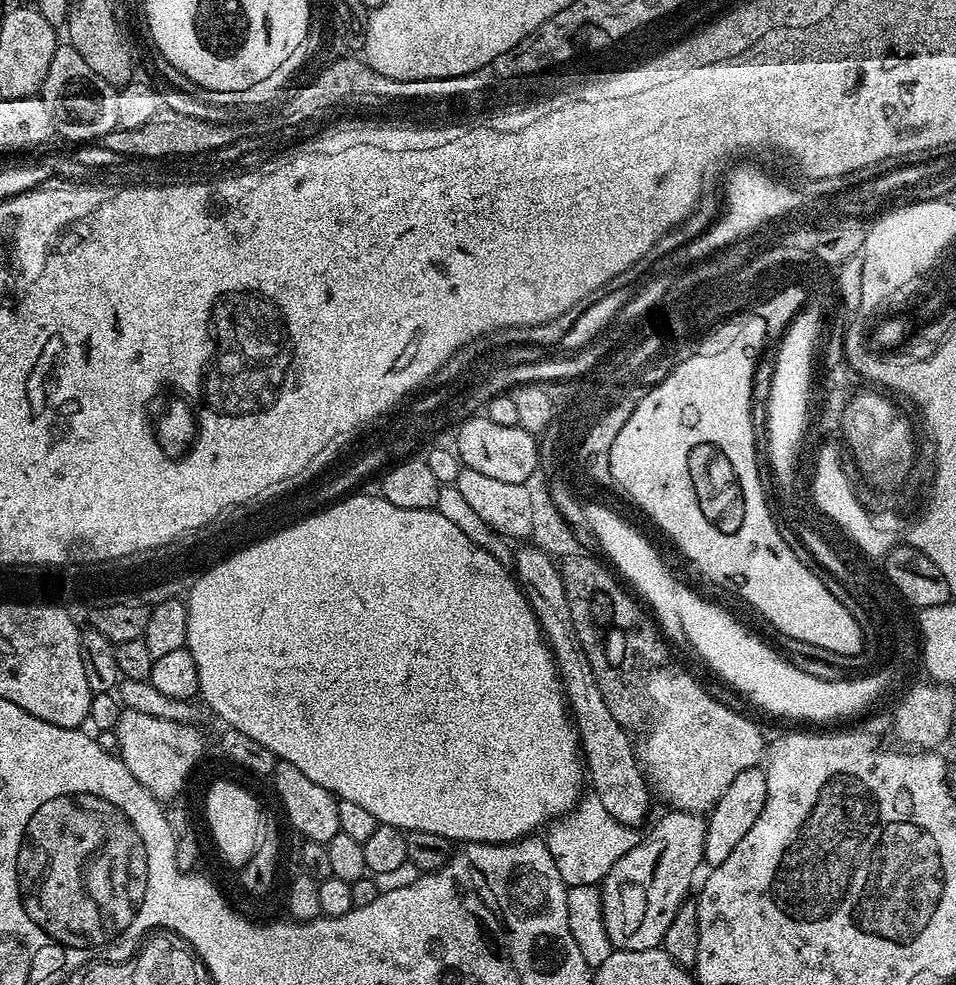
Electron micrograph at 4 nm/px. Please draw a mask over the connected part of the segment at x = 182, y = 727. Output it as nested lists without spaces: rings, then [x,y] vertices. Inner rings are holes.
[[[138,710],[121,711],[114,730],[118,734],[120,761],[157,802],[169,802],[185,791],[184,783],[204,752],[204,736],[196,727],[195,723],[170,722],[166,718],[138,714]]]

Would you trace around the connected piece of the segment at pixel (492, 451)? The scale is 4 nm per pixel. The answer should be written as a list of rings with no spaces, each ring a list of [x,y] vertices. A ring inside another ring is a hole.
[[[473,414],[459,425],[456,432],[454,451],[463,467],[478,470],[489,478],[501,482],[526,484],[530,474],[536,471],[540,462],[537,437],[531,436],[519,424],[503,425],[490,420],[486,414]]]

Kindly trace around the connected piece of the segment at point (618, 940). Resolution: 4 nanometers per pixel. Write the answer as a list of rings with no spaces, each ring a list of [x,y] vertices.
[[[676,809],[668,812],[645,839],[643,837],[610,868],[600,883],[603,924],[617,951],[659,947],[676,912],[689,897],[698,868],[704,864],[705,817]]]

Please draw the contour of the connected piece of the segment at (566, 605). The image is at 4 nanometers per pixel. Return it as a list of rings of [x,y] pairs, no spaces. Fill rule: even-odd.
[[[517,547],[514,552],[514,574],[538,618],[548,647],[552,649],[556,669],[560,671],[560,678],[564,681],[564,695],[574,717],[576,732],[580,736],[580,751],[590,788],[592,784],[591,791],[619,824],[639,829],[640,823],[648,816],[650,784],[634,744],[632,748],[632,740],[628,737],[631,736],[629,729],[623,728],[614,714],[610,714],[610,709],[602,698],[602,690],[598,690],[590,658],[583,642],[578,638],[576,623],[570,614],[570,602],[566,598],[566,586],[562,582],[559,563],[538,547]]]

